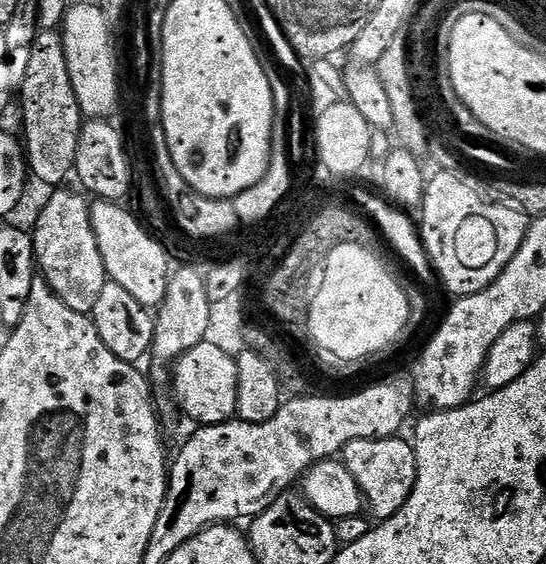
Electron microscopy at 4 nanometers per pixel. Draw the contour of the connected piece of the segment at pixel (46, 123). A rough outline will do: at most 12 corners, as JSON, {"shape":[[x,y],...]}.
{"shape":[[43,31],[23,79],[25,149],[55,189],[80,162],[85,116],[62,34]]}

